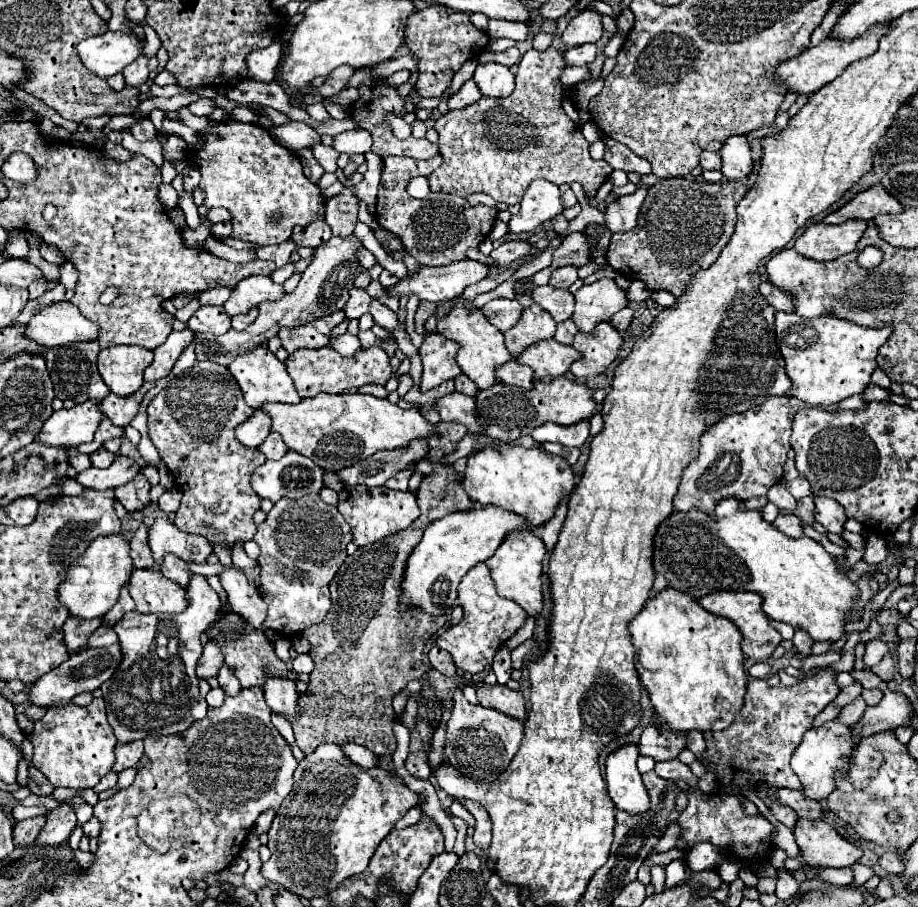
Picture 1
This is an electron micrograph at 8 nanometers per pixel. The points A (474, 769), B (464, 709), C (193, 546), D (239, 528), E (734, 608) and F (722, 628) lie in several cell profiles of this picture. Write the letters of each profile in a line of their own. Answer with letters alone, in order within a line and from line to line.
A B
C
D
E
F

